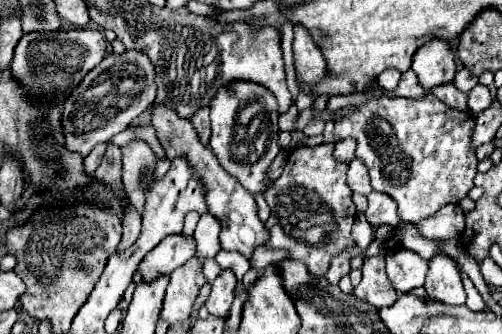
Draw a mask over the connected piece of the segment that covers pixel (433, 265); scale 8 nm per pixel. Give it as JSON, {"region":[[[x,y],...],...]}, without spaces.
{"region":[[[436,253],[428,265],[430,269],[424,283],[428,297],[446,305],[464,305],[466,291],[462,287],[462,277],[456,261],[446,253]]]}

